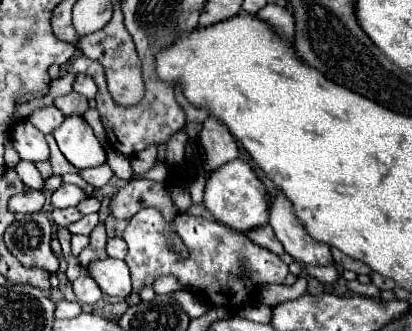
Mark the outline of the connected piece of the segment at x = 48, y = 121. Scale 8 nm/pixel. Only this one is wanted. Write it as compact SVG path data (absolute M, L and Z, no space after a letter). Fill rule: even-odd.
M48 105L48 107L40 107L36 109L30 117L28 117L42 133L52 133L64 119L64 113L60 109L56 109L56 105Z

